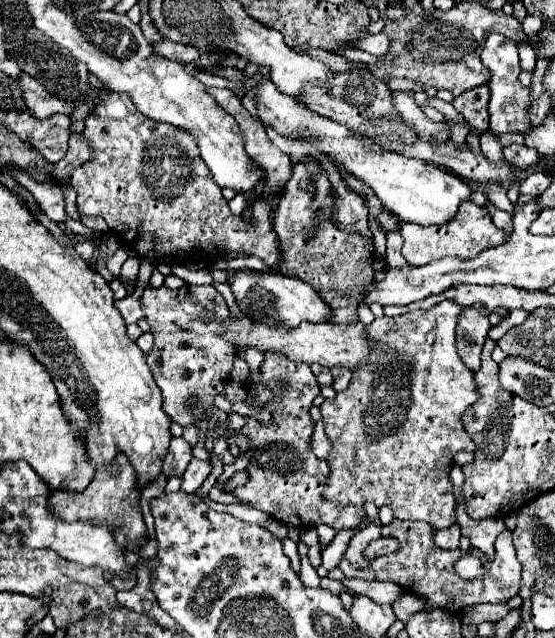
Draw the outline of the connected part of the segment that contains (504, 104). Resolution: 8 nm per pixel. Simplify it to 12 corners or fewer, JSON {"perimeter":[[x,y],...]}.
{"perimeter":[[490,34],[490,130],[526,132],[530,92],[520,86],[518,44]]}

